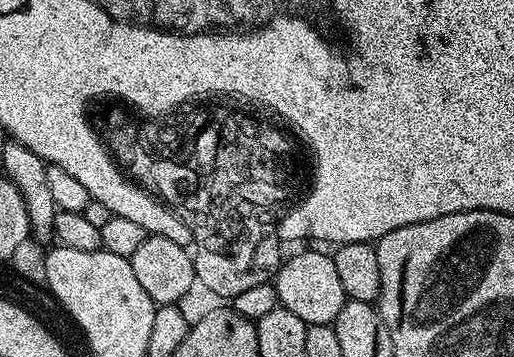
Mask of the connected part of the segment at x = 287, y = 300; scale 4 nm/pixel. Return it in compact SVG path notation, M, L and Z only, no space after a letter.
M303 250L286 262L287 259L278 267L273 278L279 305L293 312L293 316L301 316L301 320L305 320L308 326L332 325L345 301L334 257L330 253L322 254L319 250Z

